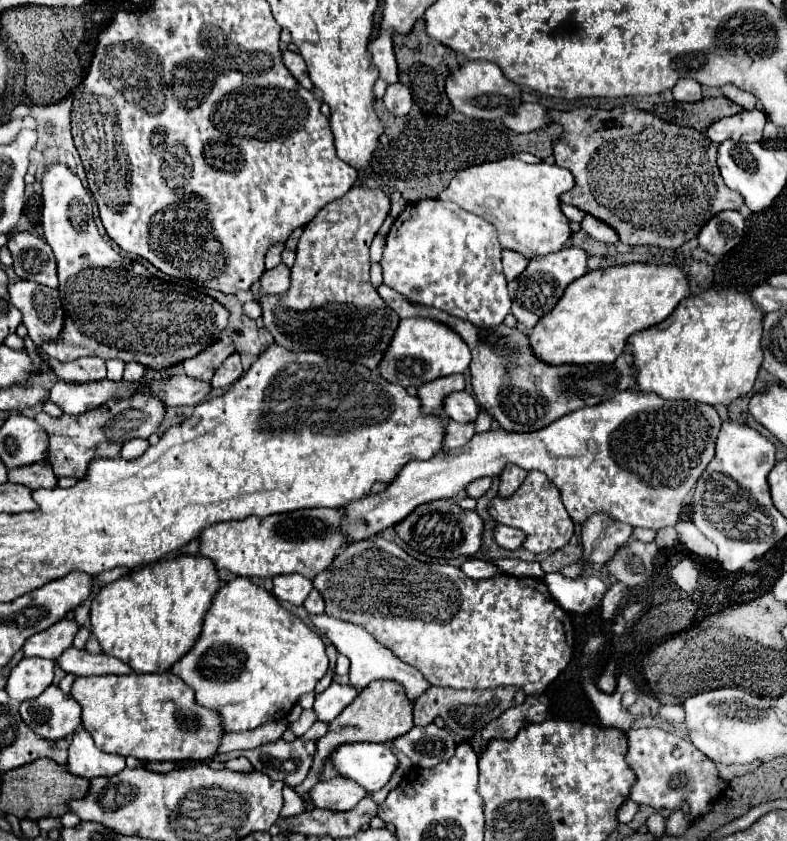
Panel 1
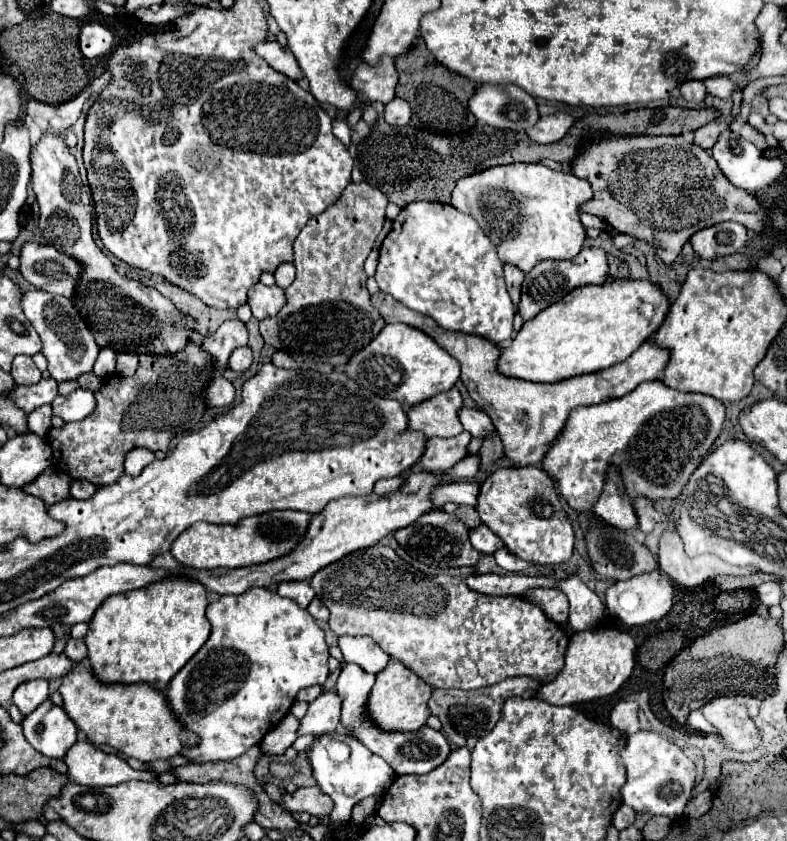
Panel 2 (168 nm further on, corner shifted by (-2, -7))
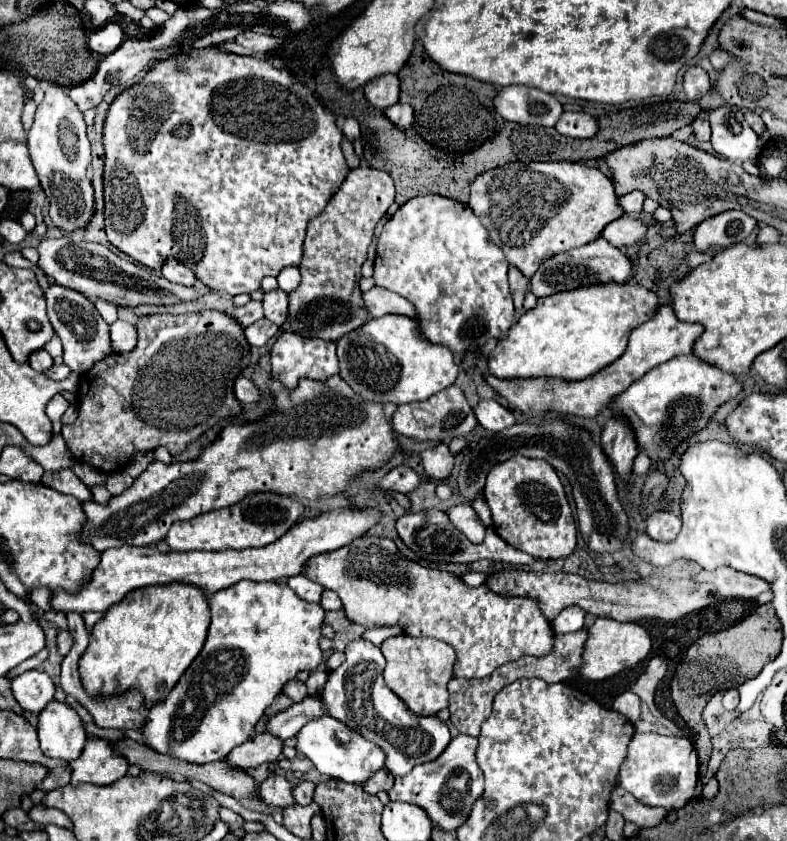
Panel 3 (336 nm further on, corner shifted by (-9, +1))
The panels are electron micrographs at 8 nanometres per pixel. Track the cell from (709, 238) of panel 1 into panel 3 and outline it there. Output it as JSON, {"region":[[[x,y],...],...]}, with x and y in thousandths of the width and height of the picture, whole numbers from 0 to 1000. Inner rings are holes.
{"region":[[[924,250],[893,262],[883,271],[883,293],[888,300],[919,297],[944,288],[959,271],[959,259],[942,250]]]}

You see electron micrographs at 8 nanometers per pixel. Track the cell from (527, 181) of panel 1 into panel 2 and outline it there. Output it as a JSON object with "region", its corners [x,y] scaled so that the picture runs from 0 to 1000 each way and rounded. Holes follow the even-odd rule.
{"region":[[[684,193],[628,197],[610,207],[584,212],[572,243],[605,259],[630,290],[638,312],[673,323],[689,309],[727,309],[742,293],[745,273],[734,259],[734,245],[752,235],[745,214],[724,205],[706,205]]]}

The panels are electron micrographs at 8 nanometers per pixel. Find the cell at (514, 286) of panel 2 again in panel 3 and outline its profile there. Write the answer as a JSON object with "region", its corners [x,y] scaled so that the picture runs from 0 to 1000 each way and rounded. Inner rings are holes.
{"region":[[[647,319],[647,340],[649,340],[649,350],[652,350],[652,357],[654,357],[654,371],[657,376],[665,371],[665,354],[670,350],[670,340],[672,340],[672,333],[665,331],[665,326],[657,321],[657,319]]]}

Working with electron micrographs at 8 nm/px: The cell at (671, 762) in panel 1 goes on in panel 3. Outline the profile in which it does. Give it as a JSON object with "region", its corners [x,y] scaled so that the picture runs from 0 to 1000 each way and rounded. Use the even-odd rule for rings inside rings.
{"region":[[[807,870],[797,889],[797,901],[789,908],[784,932],[802,942],[814,956],[842,958],[845,963],[863,963],[881,949],[886,923],[886,894],[870,875]]]}

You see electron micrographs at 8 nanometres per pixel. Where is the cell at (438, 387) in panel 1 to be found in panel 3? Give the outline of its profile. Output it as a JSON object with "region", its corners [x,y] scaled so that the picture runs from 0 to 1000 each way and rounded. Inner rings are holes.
{"region":[[[568,459],[565,464],[555,466],[545,476],[504,483],[497,504],[499,504],[499,509],[502,509],[504,516],[510,516],[515,521],[522,521],[522,523],[558,523],[558,526],[571,526],[578,518],[593,518],[604,509],[606,497],[601,492],[601,488],[598,488],[598,483],[596,483],[588,464],[581,461],[581,459]]]}

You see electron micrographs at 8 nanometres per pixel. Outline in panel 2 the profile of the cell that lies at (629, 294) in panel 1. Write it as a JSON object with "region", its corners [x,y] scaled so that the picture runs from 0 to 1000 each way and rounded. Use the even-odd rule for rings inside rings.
{"region":[[[790,331],[732,342],[686,371],[681,380],[666,383],[651,411],[638,416],[633,438],[643,447],[673,454],[709,454],[712,449],[760,442],[793,430],[839,390],[849,371],[849,352],[826,333]]]}

